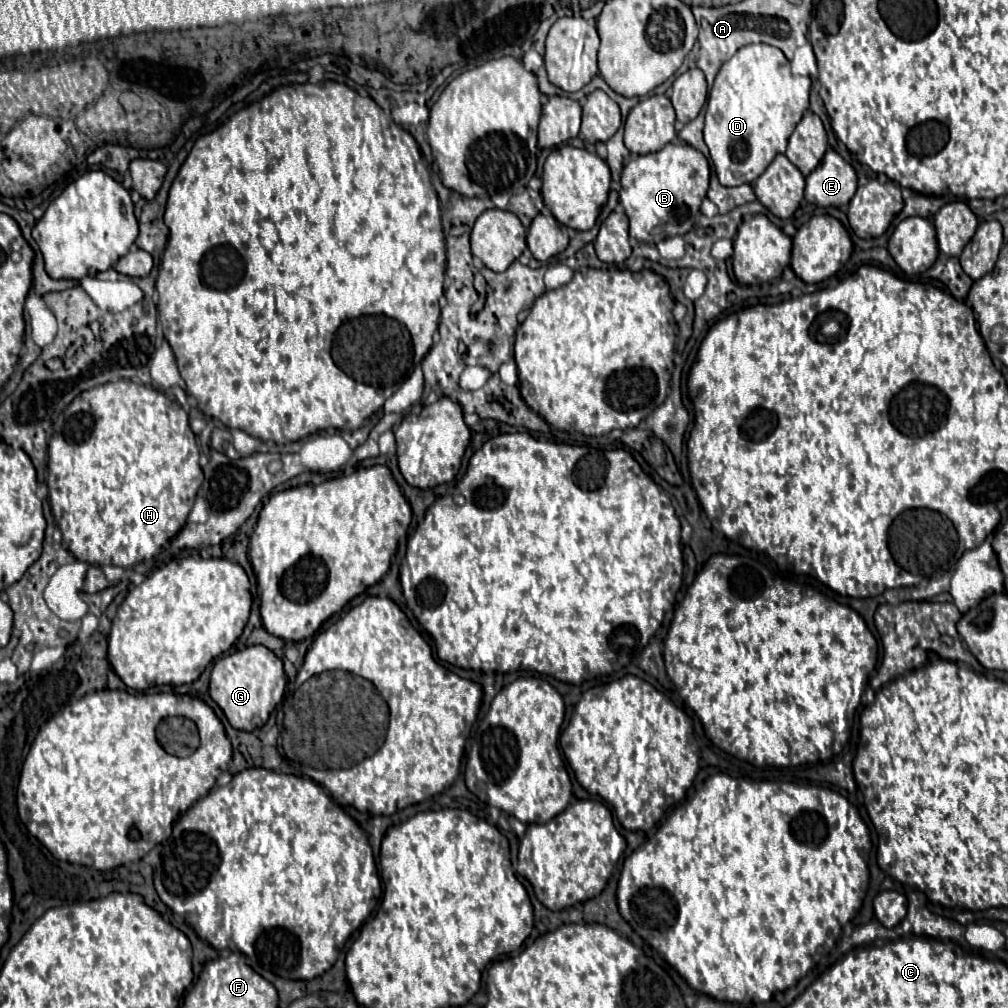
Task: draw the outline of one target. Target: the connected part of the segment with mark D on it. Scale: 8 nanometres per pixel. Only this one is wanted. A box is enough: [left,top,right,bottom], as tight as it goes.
[705,45,811,187]

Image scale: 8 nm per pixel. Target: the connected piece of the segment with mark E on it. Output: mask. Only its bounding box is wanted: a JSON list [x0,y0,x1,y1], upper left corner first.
[805,149,855,209]

